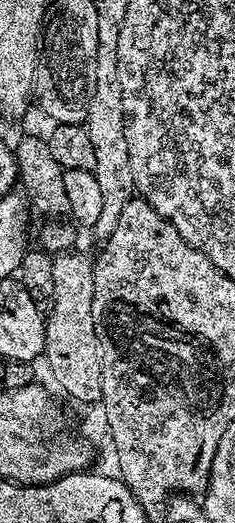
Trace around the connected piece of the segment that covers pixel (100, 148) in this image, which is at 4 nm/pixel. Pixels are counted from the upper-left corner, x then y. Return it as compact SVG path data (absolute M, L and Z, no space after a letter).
M102 32L98 36L98 56L100 67L94 88L94 100L88 109L86 125L90 132L90 141L94 144L94 171L98 185L102 192L102 214L96 222L94 233L100 240L107 240L118 224L128 202L134 197L136 185L134 176L130 172L130 152L126 152L126 132L124 131L124 108L122 84L116 71L118 64L118 40Z

